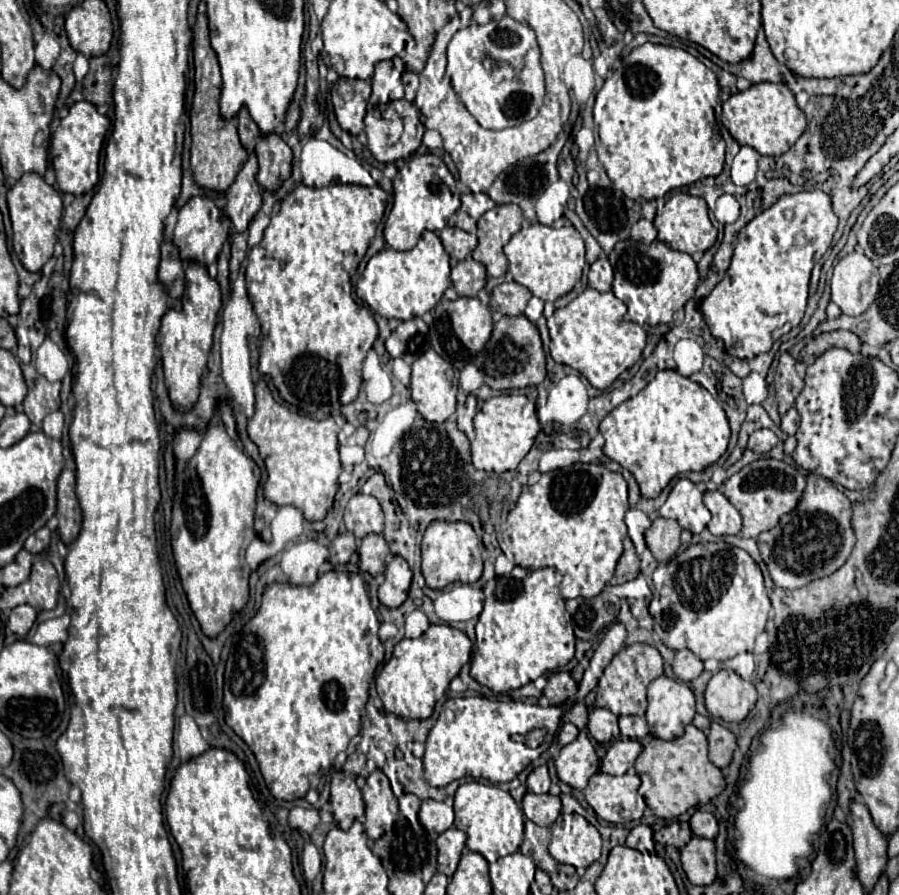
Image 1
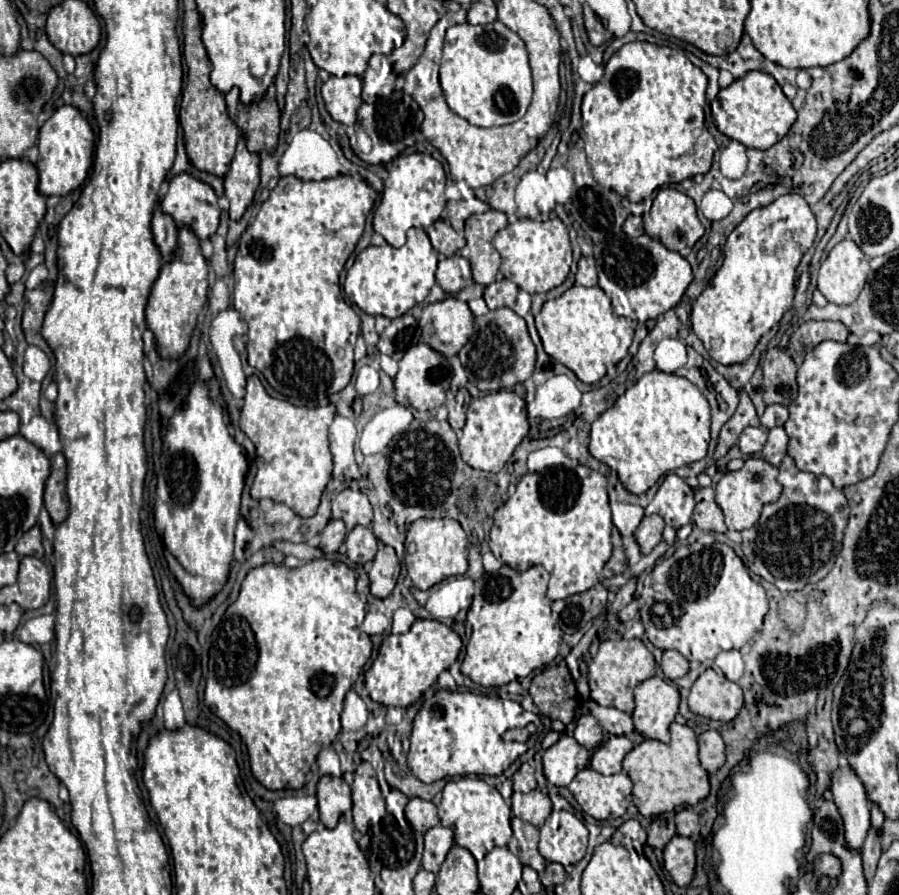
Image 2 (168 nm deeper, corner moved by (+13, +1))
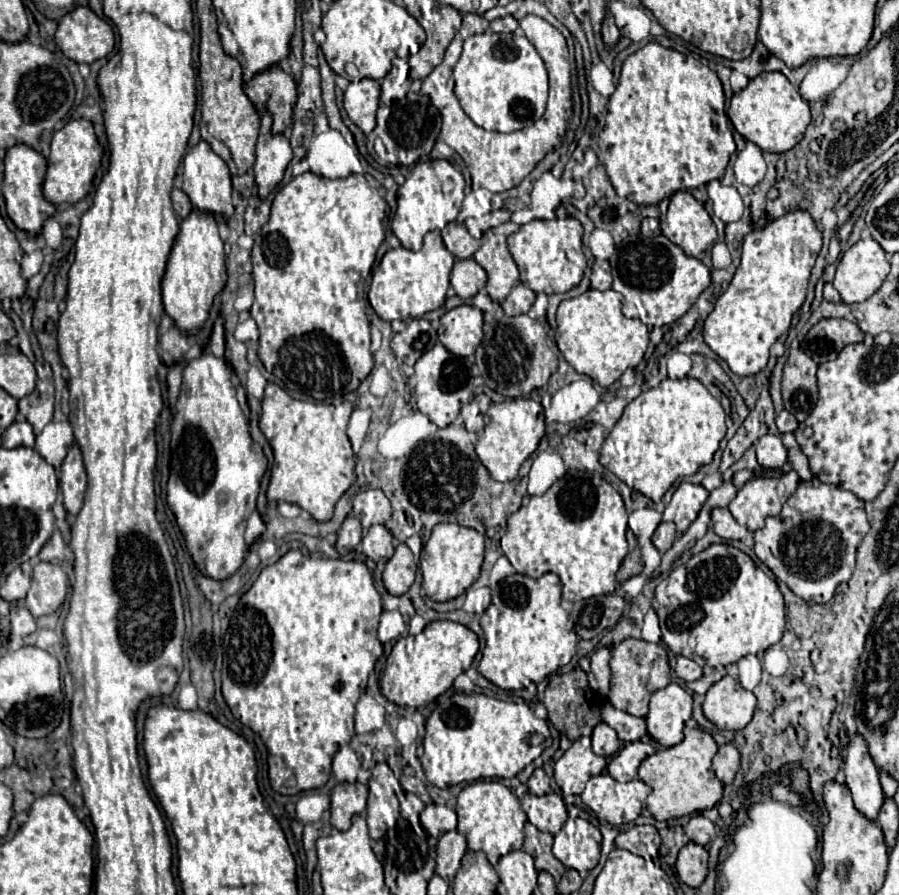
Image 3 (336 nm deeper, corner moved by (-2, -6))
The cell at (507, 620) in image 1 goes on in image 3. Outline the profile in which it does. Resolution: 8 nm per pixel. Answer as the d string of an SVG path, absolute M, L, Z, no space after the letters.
M549 572L537 580L523 574L507 576L493 588L491 606L481 616L485 650L477 670L503 690L525 688L525 678L539 684L569 664L577 652L574 625L561 606L561 580L555 574Z

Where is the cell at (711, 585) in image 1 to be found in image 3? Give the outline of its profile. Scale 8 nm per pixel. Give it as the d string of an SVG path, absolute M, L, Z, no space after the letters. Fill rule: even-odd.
M713 544L707 550L691 556L687 564L673 568L661 584L657 616L661 624L661 640L673 654L687 656L699 666L711 668L729 666L747 654L767 650L781 640L785 630L785 606L779 586L761 568L757 568L745 552L729 544ZM671 596L679 600L679 606L669 602Z

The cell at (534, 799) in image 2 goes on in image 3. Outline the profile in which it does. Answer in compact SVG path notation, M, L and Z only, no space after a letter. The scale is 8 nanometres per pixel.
M525 794L521 798L521 806L533 826L537 826L541 832L557 834L565 820L567 820L567 808L561 796L557 794L545 794L545 796L533 796Z

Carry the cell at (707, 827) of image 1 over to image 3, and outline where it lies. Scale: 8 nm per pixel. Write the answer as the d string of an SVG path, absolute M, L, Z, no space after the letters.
M695 814L691 816L691 820L687 822L687 828L685 828L685 834L689 836L691 842L695 844L701 844L701 846L707 846L713 838L715 838L715 826L709 818L701 816L701 814Z

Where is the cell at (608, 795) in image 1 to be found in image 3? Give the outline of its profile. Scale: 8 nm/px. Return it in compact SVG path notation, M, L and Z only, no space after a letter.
M603 772L587 782L581 798L601 820L621 826L631 824L641 814L649 792L651 788L641 780L621 784Z

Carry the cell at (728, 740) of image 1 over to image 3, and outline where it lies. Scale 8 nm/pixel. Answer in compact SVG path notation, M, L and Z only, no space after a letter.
M731 742L723 744L713 758L713 770L715 770L717 778L723 784L729 784L733 780L737 768L739 768L739 750Z

